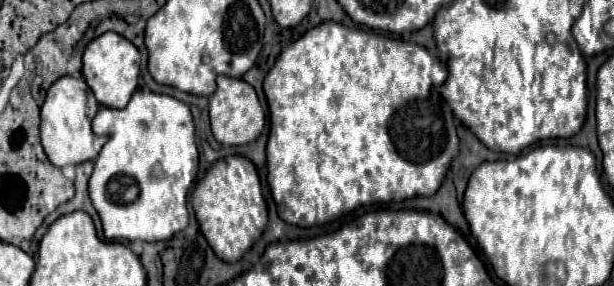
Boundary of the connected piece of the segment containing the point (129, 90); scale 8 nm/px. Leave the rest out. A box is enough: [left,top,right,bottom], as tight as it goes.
[82,32,140,108]

